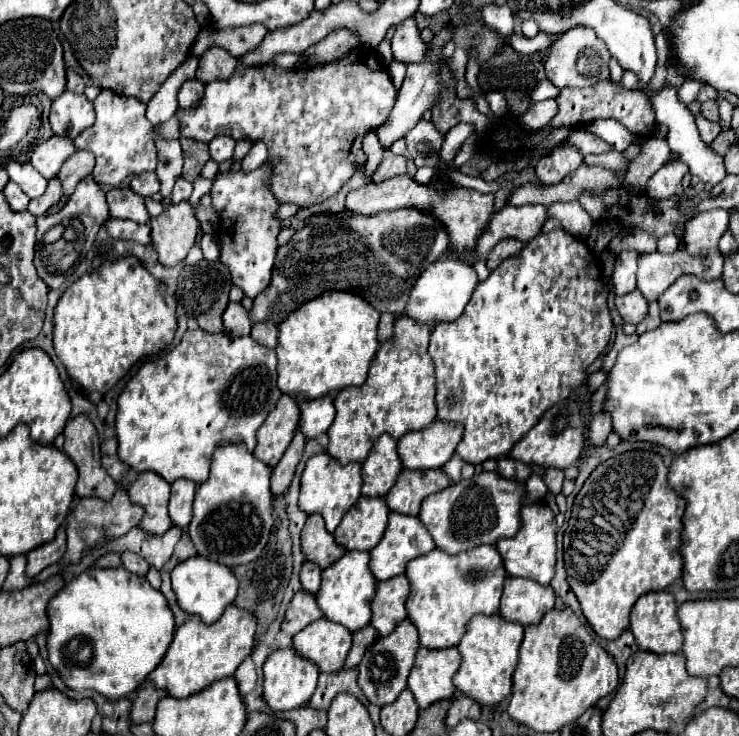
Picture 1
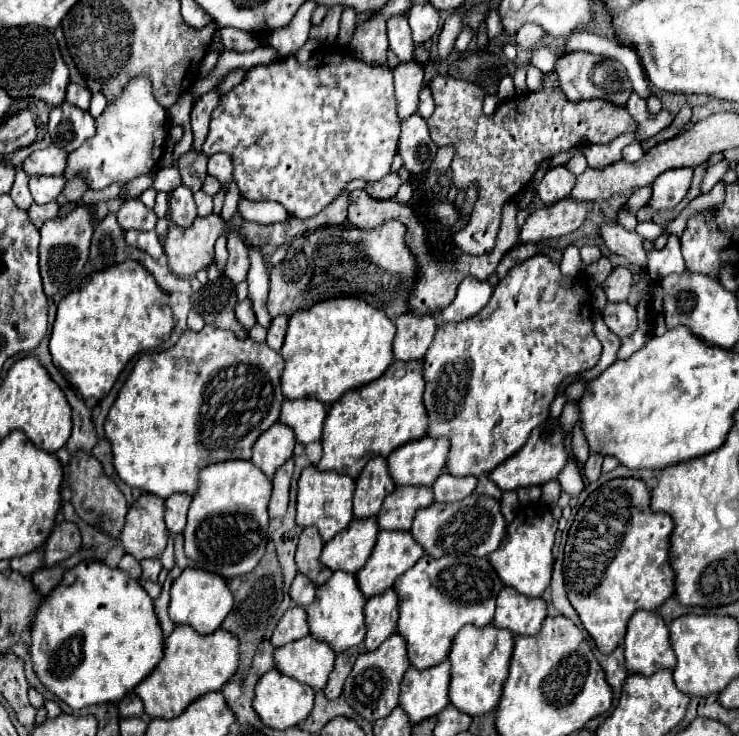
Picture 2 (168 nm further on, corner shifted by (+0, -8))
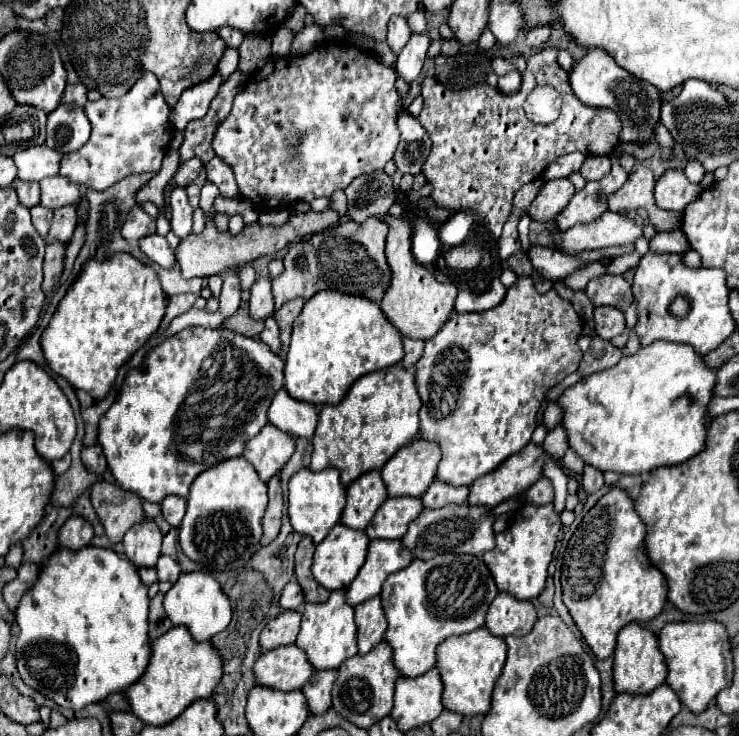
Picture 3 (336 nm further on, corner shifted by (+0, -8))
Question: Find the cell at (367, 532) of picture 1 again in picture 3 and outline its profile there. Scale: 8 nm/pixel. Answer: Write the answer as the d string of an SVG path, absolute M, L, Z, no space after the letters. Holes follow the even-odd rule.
M336 524L328 536L316 546L314 552L314 564L312 564L312 574L314 578L328 590L340 590L346 588L354 576L358 574L358 570L362 568L364 560L366 560L366 552L368 552L368 544L370 538L366 536L364 530L352 530L344 524Z

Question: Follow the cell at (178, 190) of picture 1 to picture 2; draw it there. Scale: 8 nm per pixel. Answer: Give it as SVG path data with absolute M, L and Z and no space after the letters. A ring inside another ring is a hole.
M180 186L176 188L172 194L170 194L170 220L180 226L180 228L188 228L192 226L194 218L198 216L196 212L196 204L194 204L194 198L192 198L192 192L186 188L186 186Z

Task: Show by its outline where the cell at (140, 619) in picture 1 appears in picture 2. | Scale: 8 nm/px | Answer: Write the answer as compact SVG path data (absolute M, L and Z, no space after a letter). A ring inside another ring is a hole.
M84 560L66 572L60 584L40 602L30 626L32 668L44 688L78 710L102 702L120 702L158 664L164 650L164 636L154 614L154 602L142 584L120 568L110 568L102 560Z

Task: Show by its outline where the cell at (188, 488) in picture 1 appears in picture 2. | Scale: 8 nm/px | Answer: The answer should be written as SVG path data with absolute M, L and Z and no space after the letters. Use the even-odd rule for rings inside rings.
M174 494L170 498L166 498L164 506L166 506L166 512L164 512L164 522L166 522L166 528L174 534L182 532L184 526L186 526L186 512L188 512L188 506L190 506L190 496L188 494Z

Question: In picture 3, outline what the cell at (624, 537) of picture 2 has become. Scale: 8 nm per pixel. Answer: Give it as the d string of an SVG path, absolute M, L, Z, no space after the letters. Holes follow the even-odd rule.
M612 488L608 494L604 494L592 508L590 512L582 518L580 526L572 534L566 554L564 554L564 564L562 564L562 590L564 590L564 604L570 610L576 626L580 628L586 644L592 648L592 652L598 658L608 658L614 654L616 648L616 636L620 628L626 624L638 620L638 622L648 622L654 616L658 616L666 604L666 578L664 574L648 560L644 542L646 542L648 528L640 520L640 516L634 510L634 500L628 494L628 490L622 488Z

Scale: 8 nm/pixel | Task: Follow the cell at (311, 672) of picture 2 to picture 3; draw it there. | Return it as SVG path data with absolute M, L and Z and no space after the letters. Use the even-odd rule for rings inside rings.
M290 644L264 652L254 664L254 672L256 684L276 690L300 690L316 670L308 664L304 650Z

